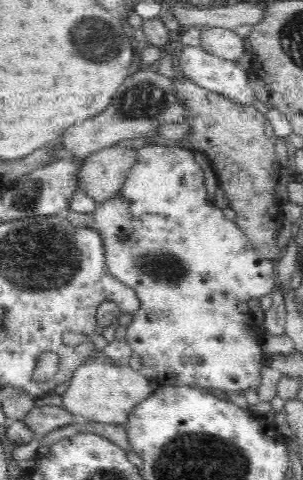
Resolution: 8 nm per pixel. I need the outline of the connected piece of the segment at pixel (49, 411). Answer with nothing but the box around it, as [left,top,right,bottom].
[23,406,74,435]

